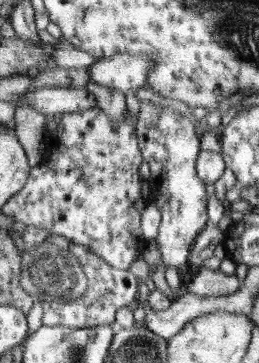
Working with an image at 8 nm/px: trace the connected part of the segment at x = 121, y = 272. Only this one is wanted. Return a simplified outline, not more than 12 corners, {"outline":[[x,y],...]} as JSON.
{"outline":[[71,243],[89,288],[71,303],[55,300],[41,324],[116,327],[135,301],[137,277]]}

